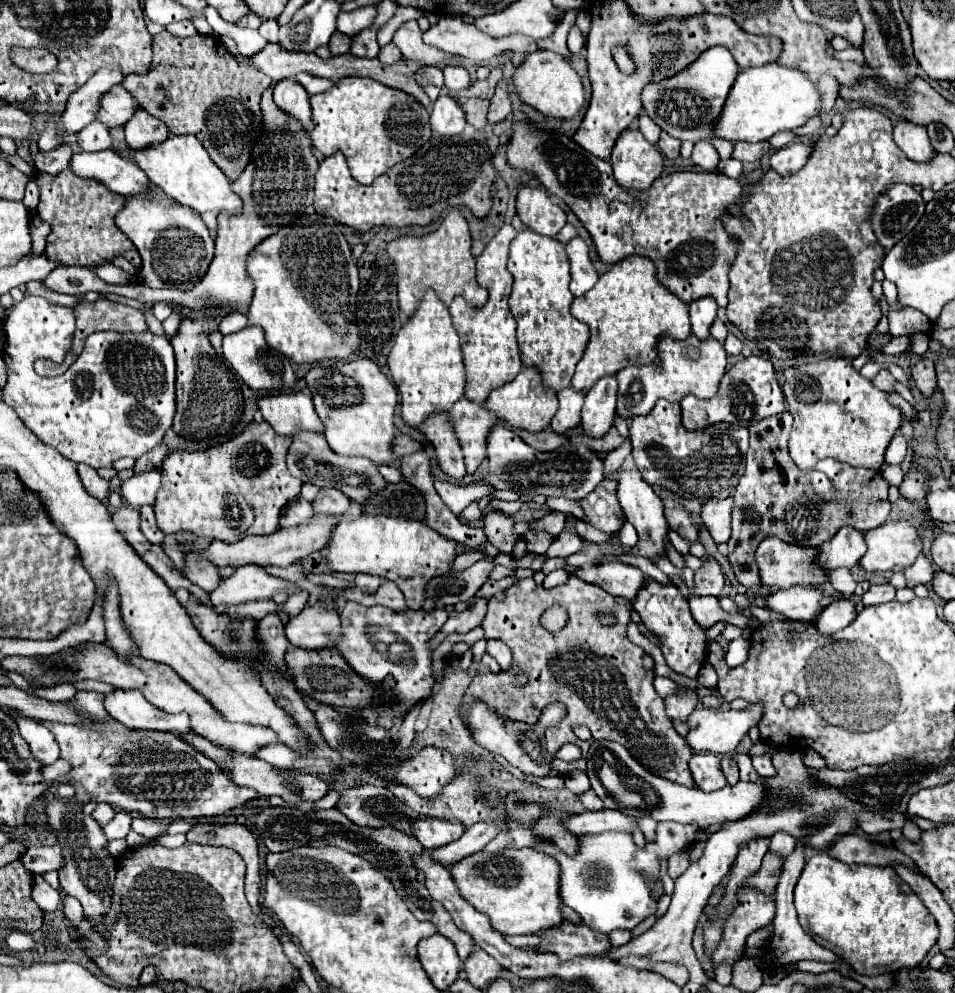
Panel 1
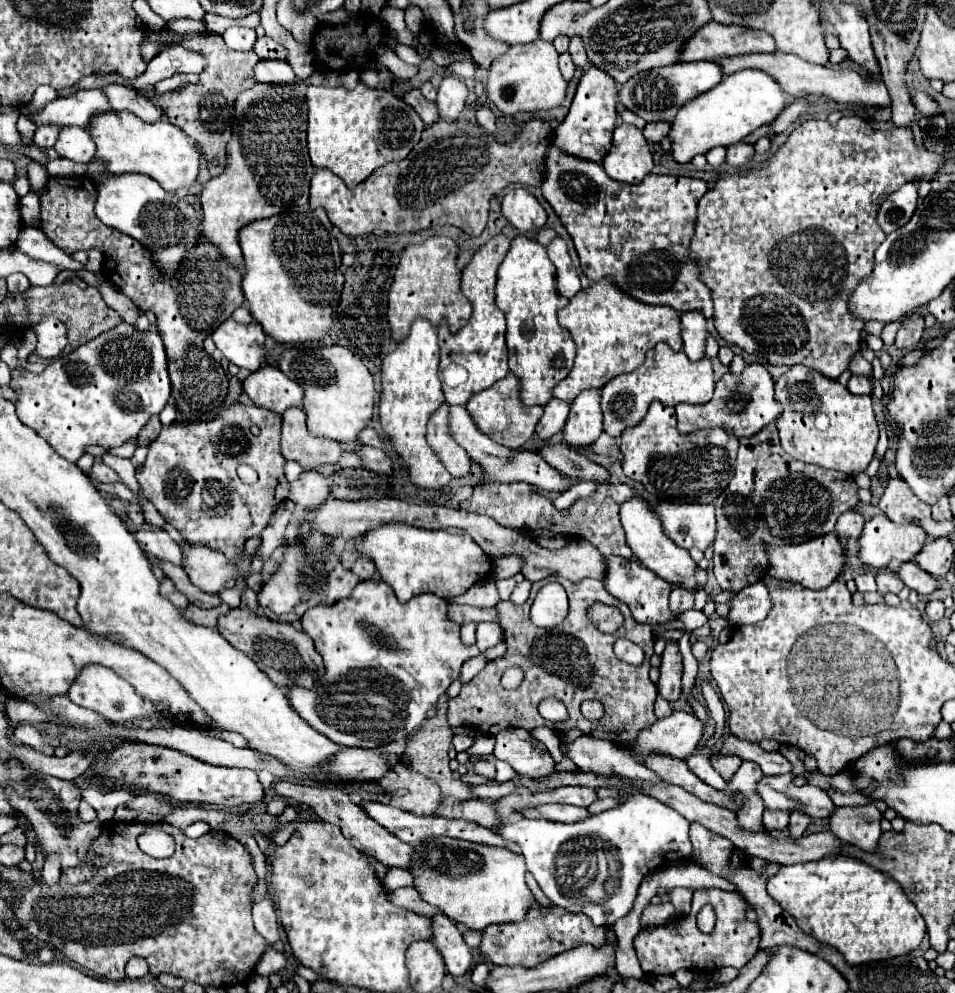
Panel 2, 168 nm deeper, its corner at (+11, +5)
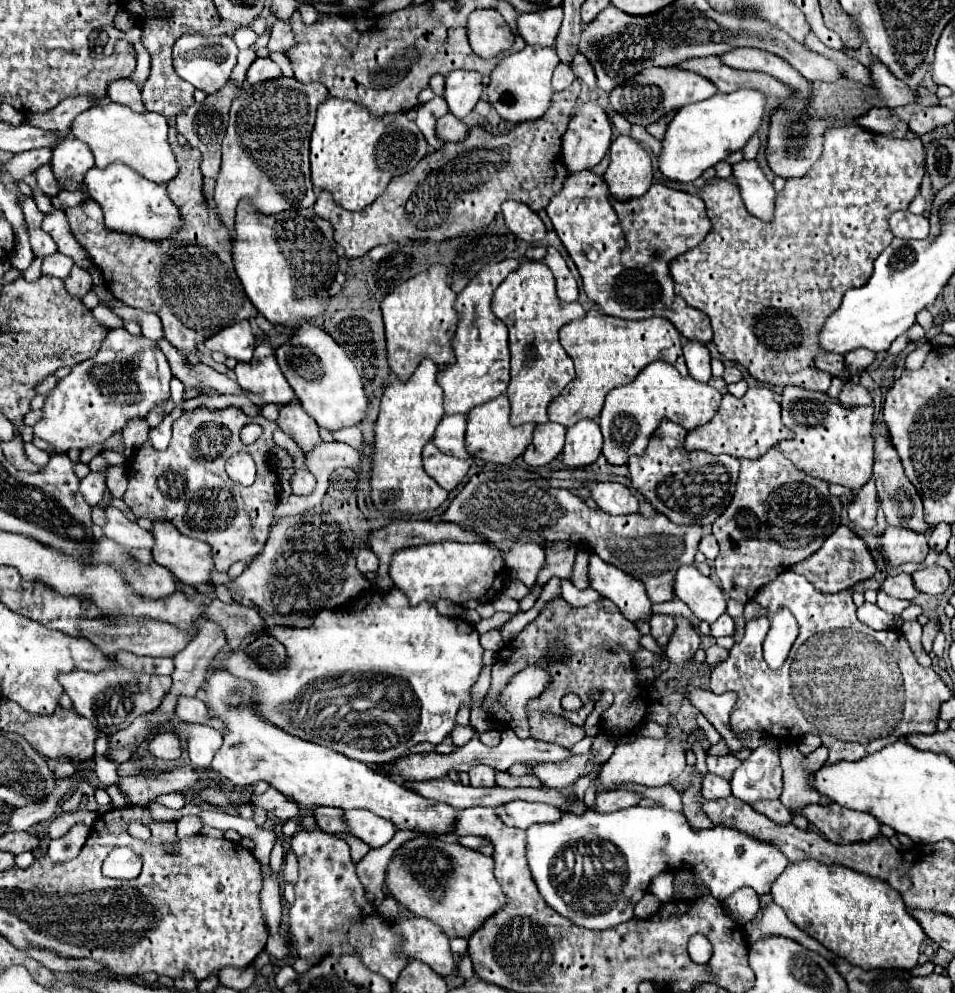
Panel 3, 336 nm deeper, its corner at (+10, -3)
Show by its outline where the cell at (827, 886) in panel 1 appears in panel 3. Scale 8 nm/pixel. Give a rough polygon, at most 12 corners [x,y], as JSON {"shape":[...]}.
{"shape":[[801,860],[771,896],[853,966],[911,970],[925,932],[899,892]]}

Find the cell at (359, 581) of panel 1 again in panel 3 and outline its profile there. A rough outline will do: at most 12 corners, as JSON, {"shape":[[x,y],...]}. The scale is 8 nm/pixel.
{"shape":[[371,548],[357,552],[357,568],[363,574],[377,572],[379,560]]}

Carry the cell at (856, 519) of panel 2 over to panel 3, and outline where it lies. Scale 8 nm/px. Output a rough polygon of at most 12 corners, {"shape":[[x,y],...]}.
{"shape":[[869,480],[849,504],[857,528],[873,528],[877,516],[875,482]]}

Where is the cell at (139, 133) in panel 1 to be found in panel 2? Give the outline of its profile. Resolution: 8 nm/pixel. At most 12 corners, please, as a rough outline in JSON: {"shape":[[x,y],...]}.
{"shape":[[112,84],[104,88],[114,112],[128,110],[144,122],[162,118],[160,108],[138,92]]}

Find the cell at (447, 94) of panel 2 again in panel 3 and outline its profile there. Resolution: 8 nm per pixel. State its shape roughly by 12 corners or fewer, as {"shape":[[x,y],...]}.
{"shape":[[455,70],[447,76],[445,100],[465,118],[481,98],[481,74]]}

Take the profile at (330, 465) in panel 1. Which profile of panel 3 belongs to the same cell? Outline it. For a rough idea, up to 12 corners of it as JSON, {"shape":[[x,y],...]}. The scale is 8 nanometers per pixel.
{"shape":[[299,402],[279,406],[279,428],[301,450],[321,442],[317,422]]}

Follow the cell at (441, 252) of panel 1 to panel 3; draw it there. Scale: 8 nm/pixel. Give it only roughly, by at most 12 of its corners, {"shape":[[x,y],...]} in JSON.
{"shape":[[429,266],[381,300],[393,378],[455,362],[455,292]]}

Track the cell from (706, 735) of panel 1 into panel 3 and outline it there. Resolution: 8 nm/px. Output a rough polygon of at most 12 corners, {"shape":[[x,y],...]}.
{"shape":[[681,738],[617,744],[601,790],[663,786],[685,770]]}

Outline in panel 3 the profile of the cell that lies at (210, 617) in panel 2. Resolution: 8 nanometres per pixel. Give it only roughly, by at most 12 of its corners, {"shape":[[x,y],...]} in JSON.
{"shape":[[81,618],[79,632],[105,656],[175,656],[197,626],[105,624]]}

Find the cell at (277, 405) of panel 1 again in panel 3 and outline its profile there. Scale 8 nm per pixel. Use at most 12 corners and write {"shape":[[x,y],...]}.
{"shape":[[267,340],[233,372],[241,388],[281,406],[295,398]]}

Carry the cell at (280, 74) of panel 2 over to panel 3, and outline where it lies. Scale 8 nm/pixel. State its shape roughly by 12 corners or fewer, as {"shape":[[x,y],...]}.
{"shape":[[271,58],[253,60],[245,80],[249,84],[281,76]]}

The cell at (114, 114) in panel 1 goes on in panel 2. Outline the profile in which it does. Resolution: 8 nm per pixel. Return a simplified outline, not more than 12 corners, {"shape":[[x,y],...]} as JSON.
{"shape":[[78,90],[50,102],[40,124],[88,128],[110,112],[102,90]]}

